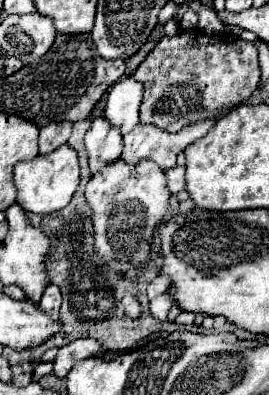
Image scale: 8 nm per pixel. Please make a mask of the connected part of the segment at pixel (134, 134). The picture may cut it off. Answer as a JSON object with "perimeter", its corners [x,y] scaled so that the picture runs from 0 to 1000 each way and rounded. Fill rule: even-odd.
{"perimeter":[[[762,304],[725,319],[695,319],[658,339],[606,334],[561,314],[509,314],[480,339],[465,339],[457,405],[517,410],[524,400],[569,405],[613,435],[658,415],[658,395],[725,354],[784,329],[799,304]]]}

